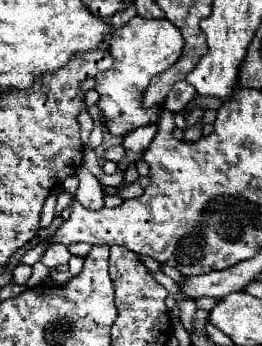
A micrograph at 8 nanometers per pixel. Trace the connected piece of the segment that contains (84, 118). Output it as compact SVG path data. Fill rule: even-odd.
M82 110L78 115L78 122L81 128L81 140L86 145L93 129L93 121L86 110Z

